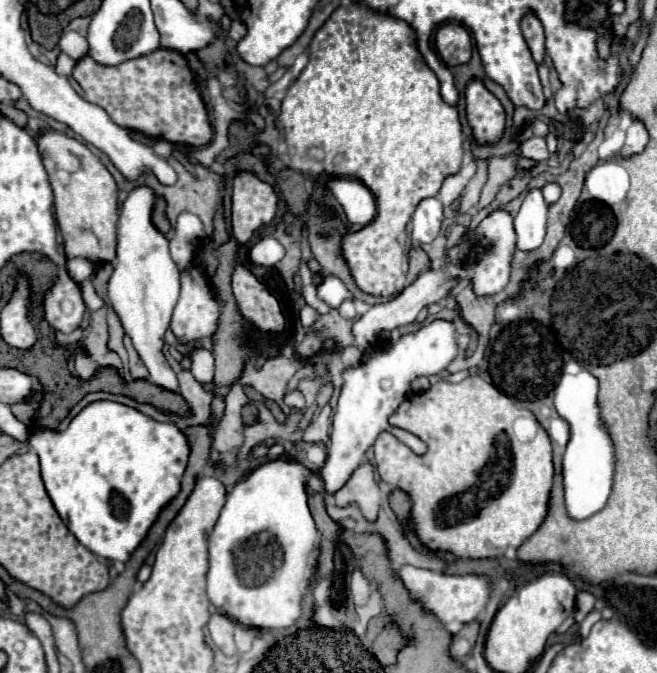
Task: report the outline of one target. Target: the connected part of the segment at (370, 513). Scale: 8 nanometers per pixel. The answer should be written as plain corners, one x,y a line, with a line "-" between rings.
363,463
351,475
347,485
341,491
337,491
333,497
337,507
357,505
369,521
377,521
377,513
381,507
381,491
377,487
371,463

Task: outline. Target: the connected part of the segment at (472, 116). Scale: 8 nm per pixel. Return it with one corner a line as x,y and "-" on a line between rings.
473,77
465,89
465,113
477,145
495,145
505,131
505,111
499,99

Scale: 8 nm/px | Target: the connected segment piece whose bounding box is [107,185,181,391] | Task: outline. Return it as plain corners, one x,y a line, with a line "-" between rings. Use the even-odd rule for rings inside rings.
149,185
135,187
119,211
119,231
117,231
117,263
109,279
109,305
121,319
125,333
131,337
133,347
149,369
151,383
165,389
177,391
177,377
169,367
163,345
165,333
171,323
171,313
179,297
181,269
169,255
167,237
153,223
155,191

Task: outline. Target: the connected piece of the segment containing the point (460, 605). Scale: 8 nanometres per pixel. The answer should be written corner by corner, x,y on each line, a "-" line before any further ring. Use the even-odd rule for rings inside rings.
401,565
395,573
399,575
399,579
403,579
403,585
407,587
407,591
411,591
411,599
419,599
419,603
423,603
423,611
435,615
441,623
477,619
489,597
487,595
489,583
485,583
485,577
443,575
443,569
427,571
427,569
417,569
411,565

